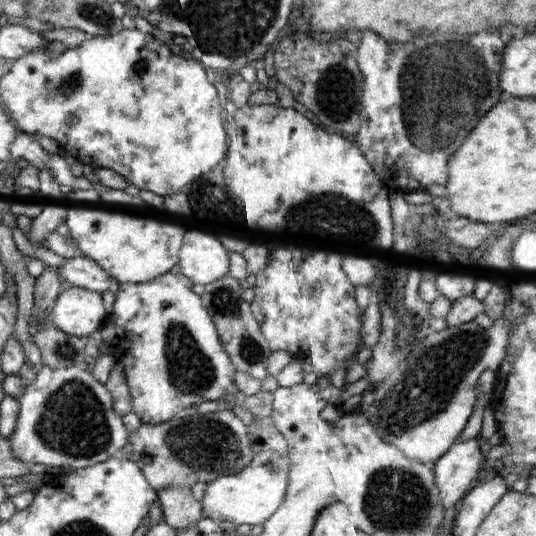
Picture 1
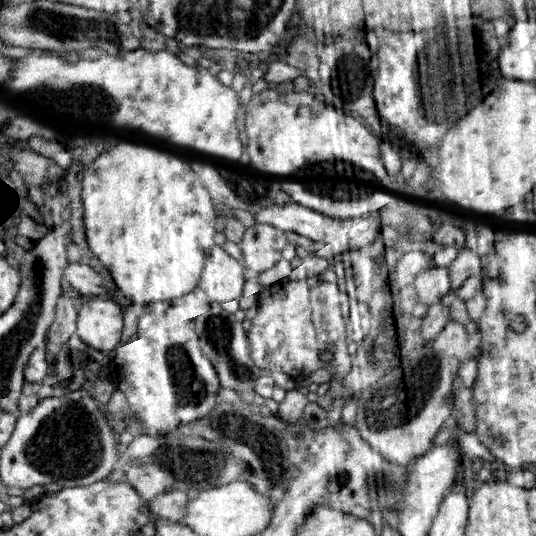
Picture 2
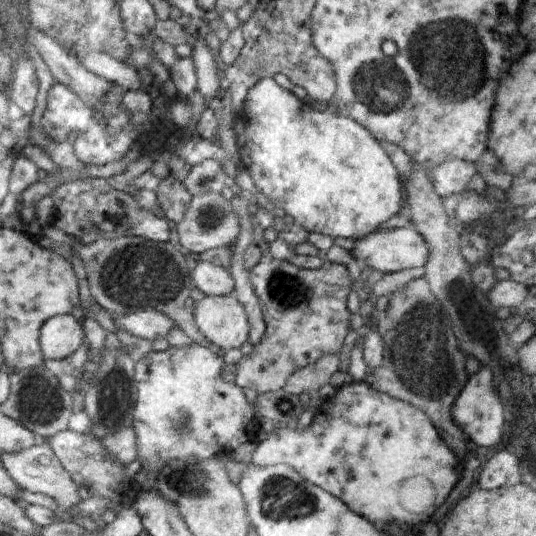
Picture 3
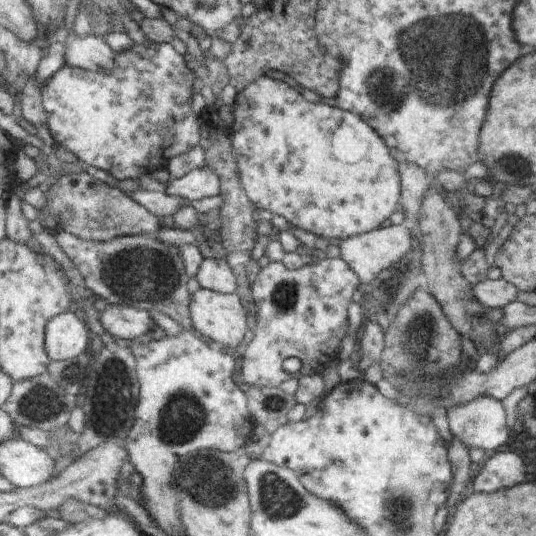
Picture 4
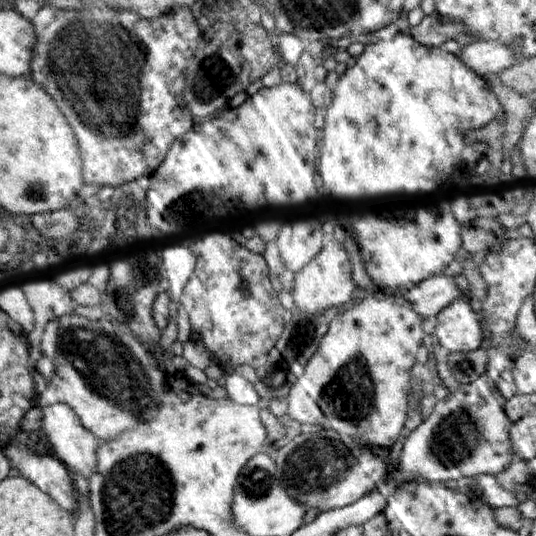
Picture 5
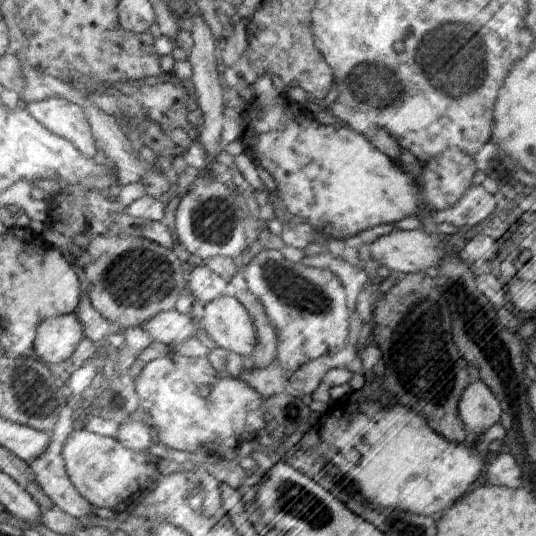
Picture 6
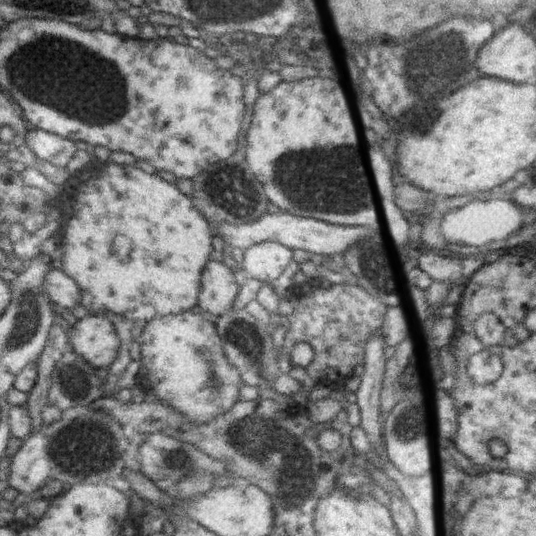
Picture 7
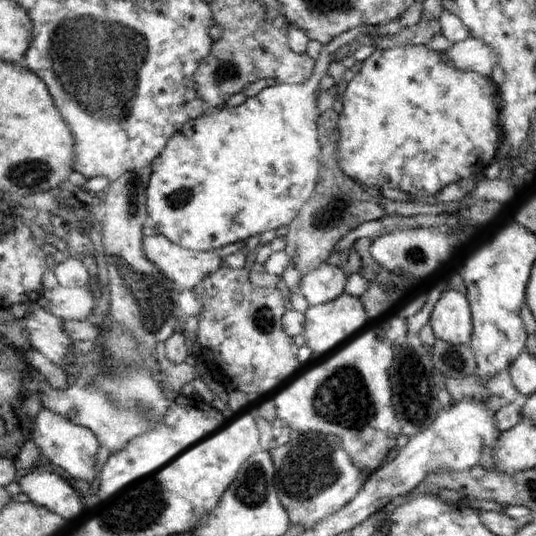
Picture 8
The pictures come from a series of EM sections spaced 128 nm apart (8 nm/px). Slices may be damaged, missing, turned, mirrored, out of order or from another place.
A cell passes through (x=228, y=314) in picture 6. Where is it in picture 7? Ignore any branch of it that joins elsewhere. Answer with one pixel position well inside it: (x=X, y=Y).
(x=218, y=291)

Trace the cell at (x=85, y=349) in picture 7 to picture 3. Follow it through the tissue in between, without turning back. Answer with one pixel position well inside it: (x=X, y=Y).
(x=61, y=335)

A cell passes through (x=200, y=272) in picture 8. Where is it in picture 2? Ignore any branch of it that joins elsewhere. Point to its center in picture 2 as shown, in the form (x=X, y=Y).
(x=293, y=218)

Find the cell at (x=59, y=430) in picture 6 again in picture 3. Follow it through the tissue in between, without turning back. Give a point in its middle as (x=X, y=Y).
(x=36, y=469)

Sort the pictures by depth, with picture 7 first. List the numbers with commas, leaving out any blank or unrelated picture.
7, 2, 1, 5, 8, 4, 3, 6

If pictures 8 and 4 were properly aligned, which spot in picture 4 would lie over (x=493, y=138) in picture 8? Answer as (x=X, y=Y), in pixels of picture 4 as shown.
(x=55, y=121)

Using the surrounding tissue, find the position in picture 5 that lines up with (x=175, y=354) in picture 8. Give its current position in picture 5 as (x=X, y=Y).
(x=158, y=321)

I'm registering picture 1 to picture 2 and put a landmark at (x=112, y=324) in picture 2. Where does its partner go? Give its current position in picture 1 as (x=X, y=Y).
(x=95, y=311)

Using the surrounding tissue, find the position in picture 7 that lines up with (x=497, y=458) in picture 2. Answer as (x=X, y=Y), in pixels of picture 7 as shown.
(x=493, y=464)

